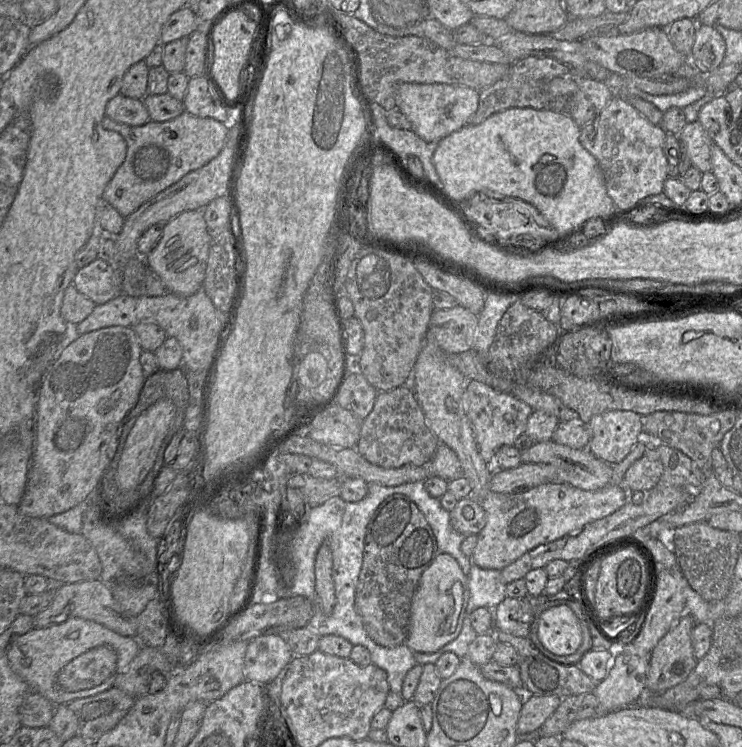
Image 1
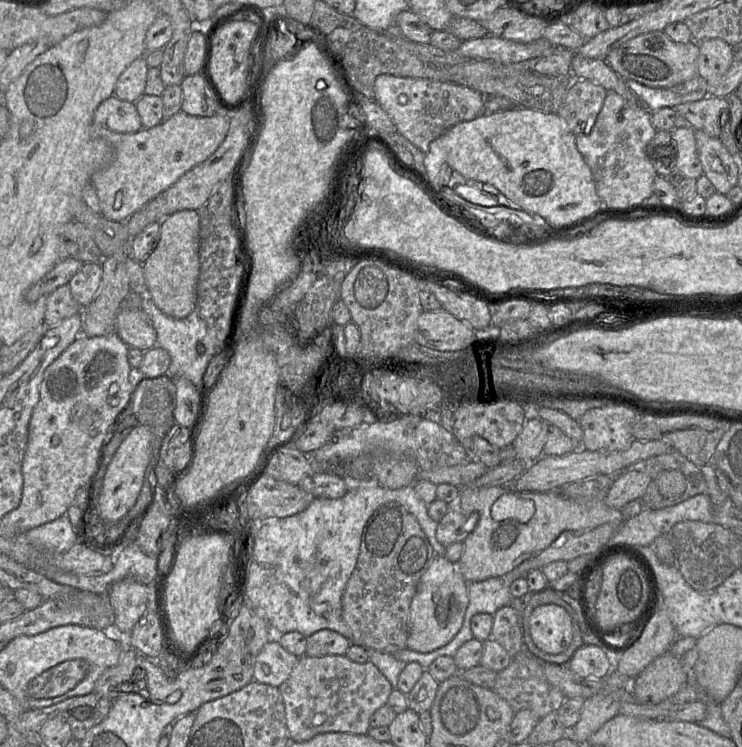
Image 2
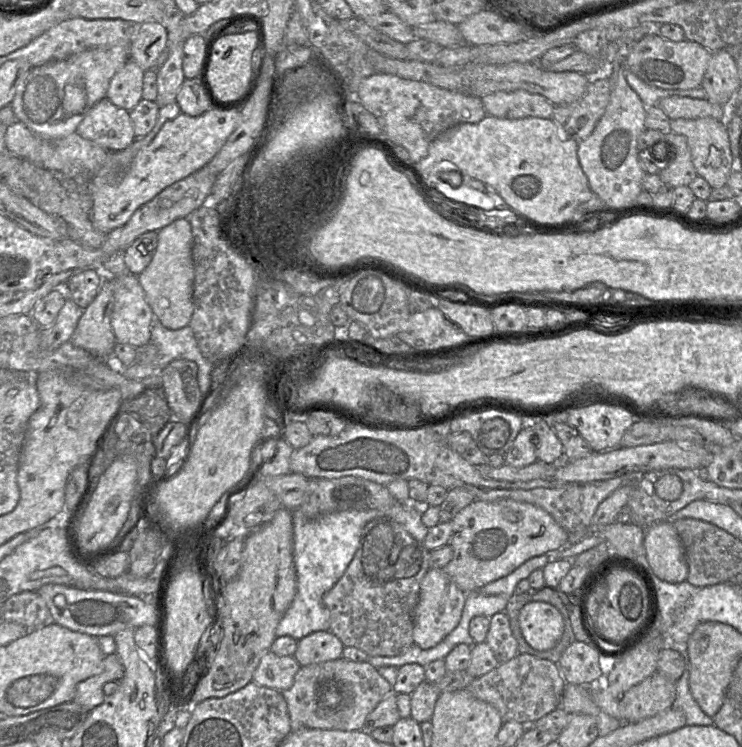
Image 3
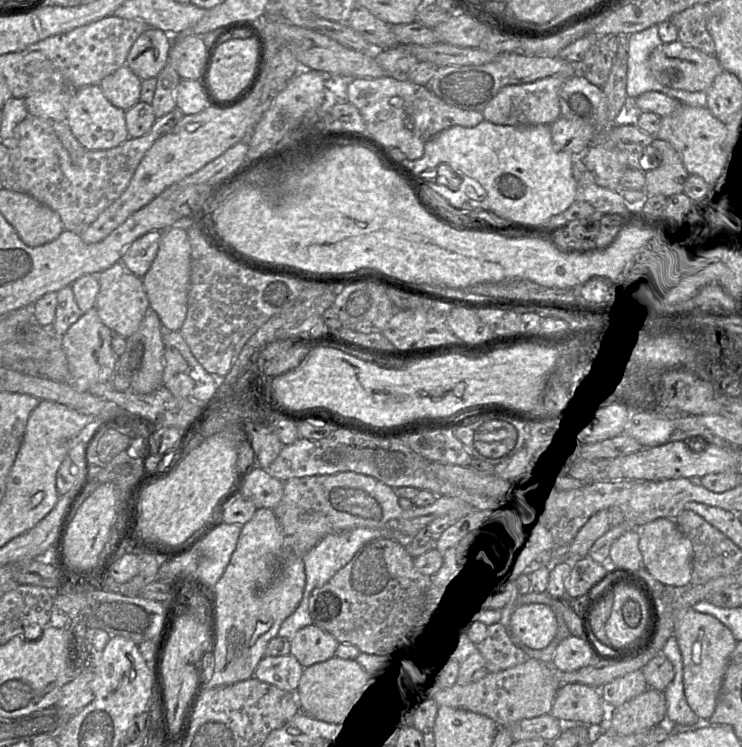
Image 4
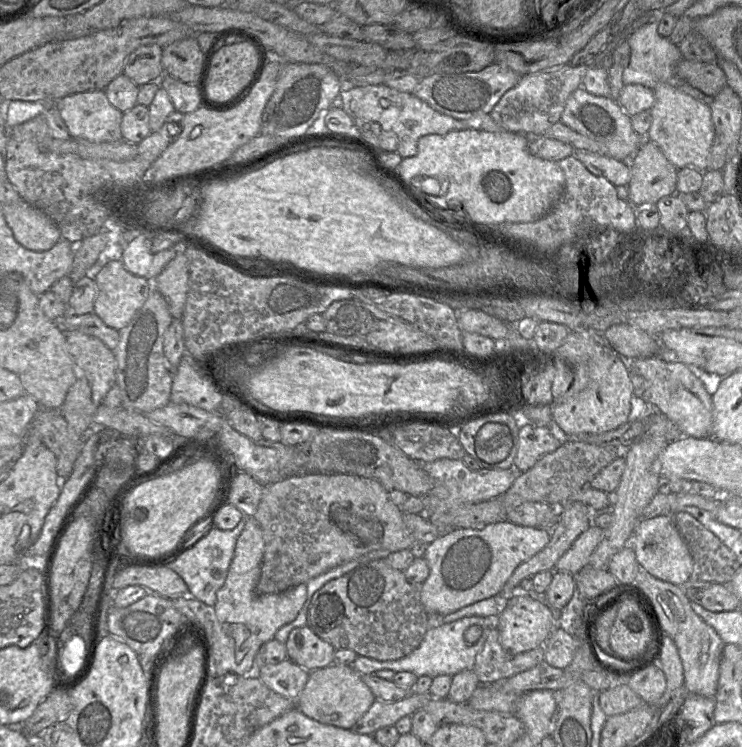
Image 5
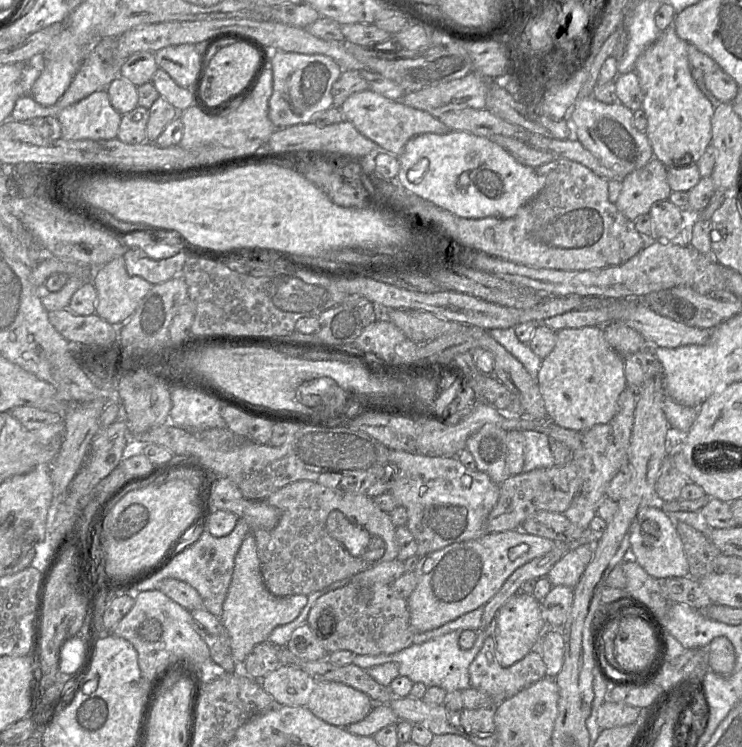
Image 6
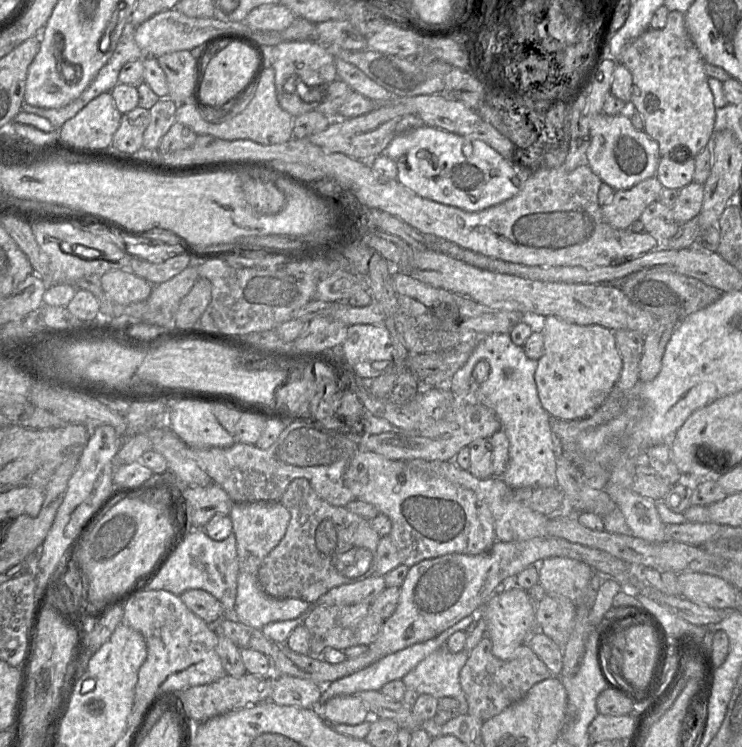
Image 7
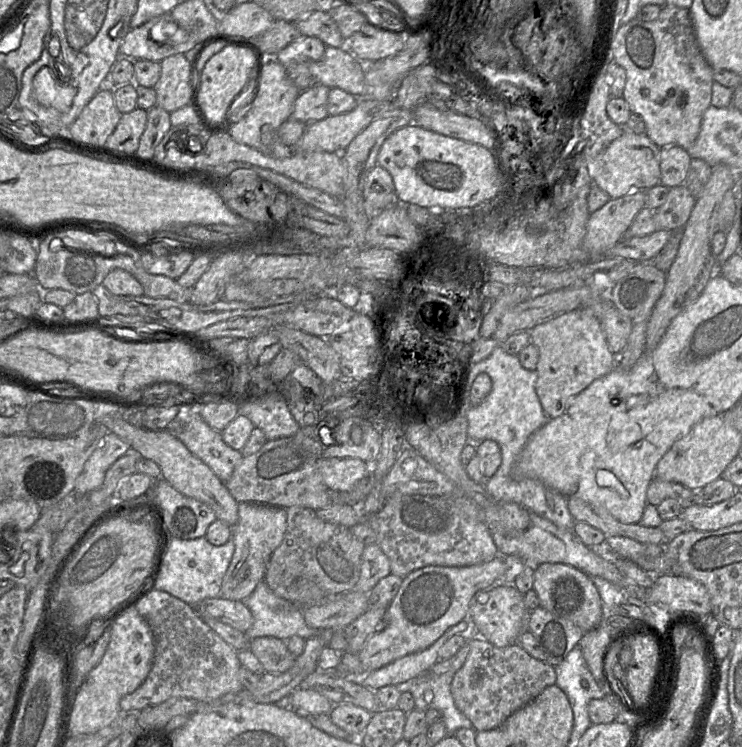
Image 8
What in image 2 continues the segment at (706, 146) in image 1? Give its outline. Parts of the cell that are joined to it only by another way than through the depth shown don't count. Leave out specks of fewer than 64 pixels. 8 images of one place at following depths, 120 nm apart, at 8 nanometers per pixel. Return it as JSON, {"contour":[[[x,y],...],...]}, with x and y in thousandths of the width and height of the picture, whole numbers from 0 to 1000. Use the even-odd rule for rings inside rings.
{"contour":[[[908,171],[903,179],[911,198],[911,229],[922,238],[941,240],[949,230],[939,205],[935,173]]]}

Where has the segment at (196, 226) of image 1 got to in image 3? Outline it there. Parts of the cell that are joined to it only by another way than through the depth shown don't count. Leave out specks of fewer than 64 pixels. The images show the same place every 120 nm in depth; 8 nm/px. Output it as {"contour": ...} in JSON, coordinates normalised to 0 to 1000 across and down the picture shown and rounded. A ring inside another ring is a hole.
{"contour":[[[243,292],[213,309],[212,331],[201,355],[185,369],[208,423],[229,442],[255,435],[261,418],[260,315],[252,292]]]}

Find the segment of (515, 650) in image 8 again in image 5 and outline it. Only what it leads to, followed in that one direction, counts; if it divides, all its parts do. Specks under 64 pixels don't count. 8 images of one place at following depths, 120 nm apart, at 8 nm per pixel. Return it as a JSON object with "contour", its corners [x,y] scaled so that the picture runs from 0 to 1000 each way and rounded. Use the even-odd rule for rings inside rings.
{"contour":[[[662,841],[651,869],[642,877],[637,898],[642,901],[647,916],[663,916],[713,897],[732,885],[732,866],[694,877],[683,874],[674,861],[671,842]]]}

